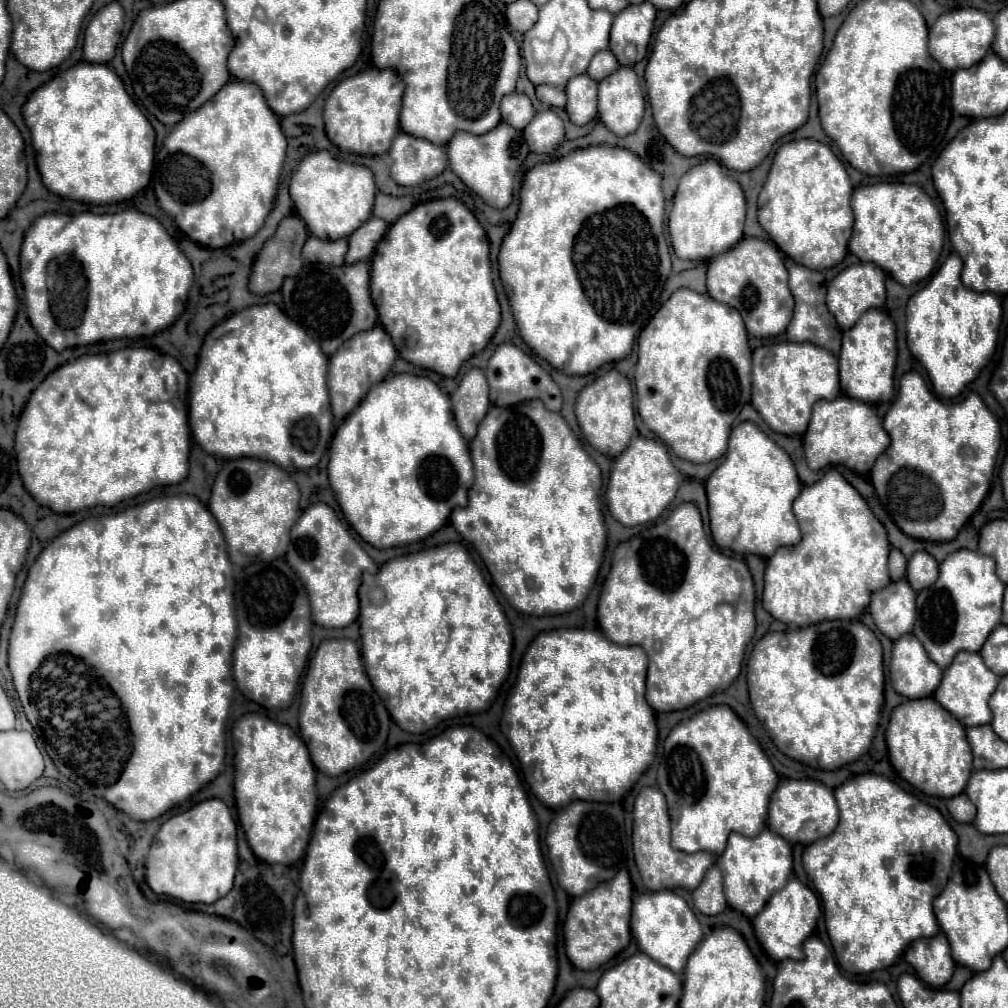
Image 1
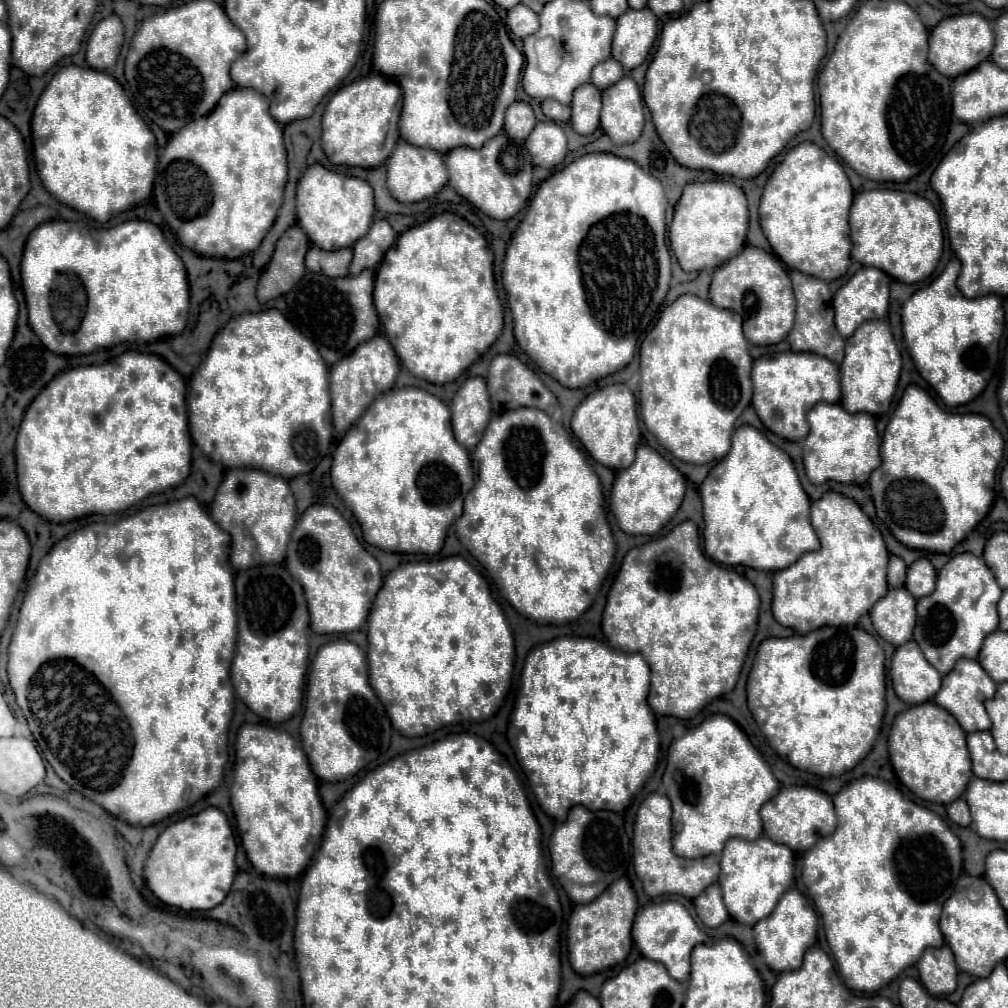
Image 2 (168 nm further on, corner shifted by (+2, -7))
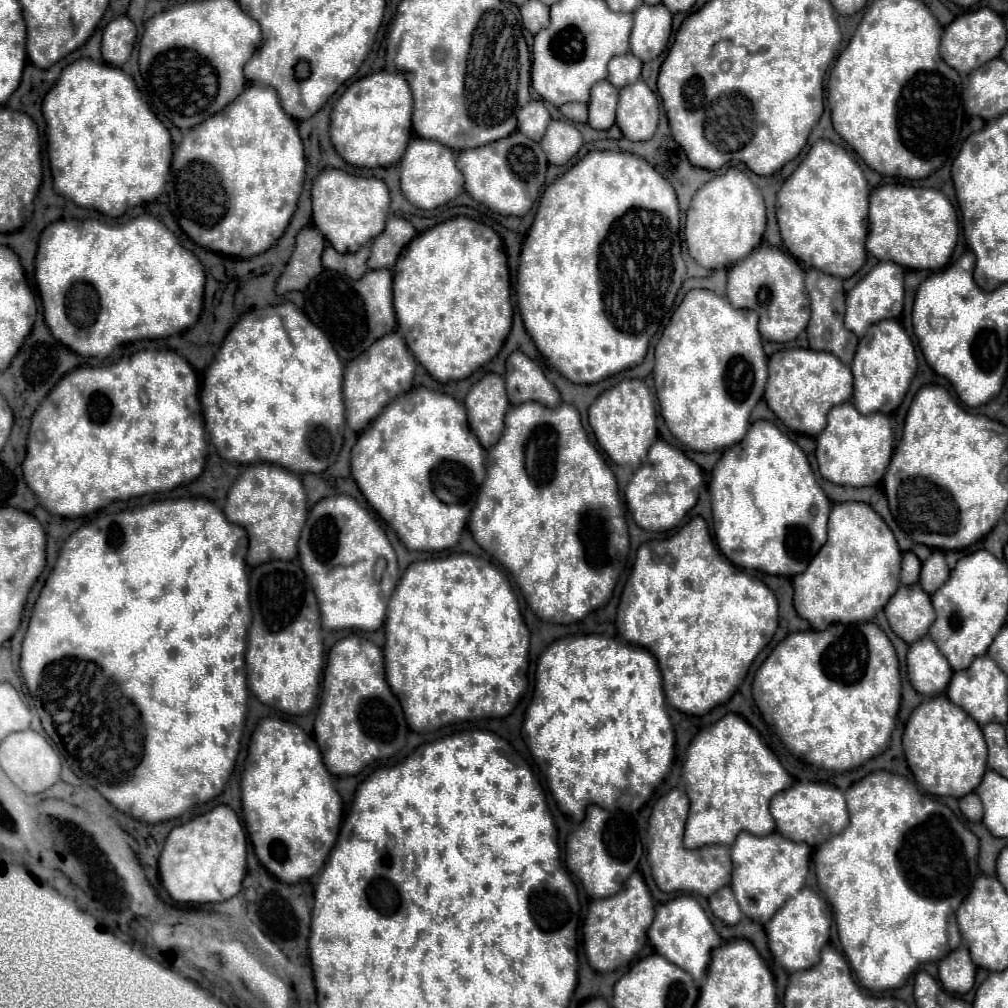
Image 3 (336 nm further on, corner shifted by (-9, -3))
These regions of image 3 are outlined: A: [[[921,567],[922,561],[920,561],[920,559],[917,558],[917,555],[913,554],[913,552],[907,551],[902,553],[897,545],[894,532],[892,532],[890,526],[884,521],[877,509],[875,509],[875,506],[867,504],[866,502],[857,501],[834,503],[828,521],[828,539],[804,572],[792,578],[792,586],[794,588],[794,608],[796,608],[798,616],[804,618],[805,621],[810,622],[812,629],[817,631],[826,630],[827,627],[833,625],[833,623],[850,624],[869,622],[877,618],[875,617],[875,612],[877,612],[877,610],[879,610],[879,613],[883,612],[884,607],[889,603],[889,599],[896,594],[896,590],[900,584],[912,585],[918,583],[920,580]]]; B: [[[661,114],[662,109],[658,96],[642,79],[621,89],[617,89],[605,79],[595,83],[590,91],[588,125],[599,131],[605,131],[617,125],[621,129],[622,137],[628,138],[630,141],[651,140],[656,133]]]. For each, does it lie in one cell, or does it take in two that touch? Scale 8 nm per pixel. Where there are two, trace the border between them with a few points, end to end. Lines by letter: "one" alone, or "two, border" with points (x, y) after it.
A: two, border (902, 553), (899, 572), (899, 581), (901, 583)
B: two, border (620, 89), (615, 106), (616, 124)

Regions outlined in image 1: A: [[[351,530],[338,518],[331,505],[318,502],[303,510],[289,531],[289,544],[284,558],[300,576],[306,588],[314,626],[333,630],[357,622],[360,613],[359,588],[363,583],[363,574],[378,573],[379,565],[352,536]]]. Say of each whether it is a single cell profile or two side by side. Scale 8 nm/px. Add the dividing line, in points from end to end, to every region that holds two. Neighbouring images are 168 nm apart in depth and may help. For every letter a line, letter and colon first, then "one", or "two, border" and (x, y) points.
A: one

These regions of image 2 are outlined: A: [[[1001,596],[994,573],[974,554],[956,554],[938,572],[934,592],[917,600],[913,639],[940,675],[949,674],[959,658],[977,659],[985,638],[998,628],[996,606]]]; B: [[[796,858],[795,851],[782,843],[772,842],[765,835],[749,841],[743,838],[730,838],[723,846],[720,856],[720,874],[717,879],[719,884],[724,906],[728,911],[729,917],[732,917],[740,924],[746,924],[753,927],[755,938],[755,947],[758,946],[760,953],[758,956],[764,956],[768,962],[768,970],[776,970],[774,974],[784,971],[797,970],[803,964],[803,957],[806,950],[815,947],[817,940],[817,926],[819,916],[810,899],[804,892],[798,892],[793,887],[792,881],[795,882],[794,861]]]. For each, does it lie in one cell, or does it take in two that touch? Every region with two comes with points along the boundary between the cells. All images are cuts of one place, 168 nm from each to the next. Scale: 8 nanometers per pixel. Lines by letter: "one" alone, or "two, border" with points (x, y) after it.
A: one
B: two, border (792, 887), (778, 898), (773, 909), (765, 917), (752, 926)

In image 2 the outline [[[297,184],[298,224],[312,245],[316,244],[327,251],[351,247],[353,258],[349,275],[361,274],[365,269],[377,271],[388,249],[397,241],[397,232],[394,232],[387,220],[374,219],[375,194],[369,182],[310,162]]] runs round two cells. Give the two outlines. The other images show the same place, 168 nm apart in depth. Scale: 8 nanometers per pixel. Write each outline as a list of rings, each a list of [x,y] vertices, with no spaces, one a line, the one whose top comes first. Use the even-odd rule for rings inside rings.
[[[310,162],[303,175],[298,179],[296,192],[296,214],[298,224],[304,230],[310,242],[322,250],[333,251],[353,247],[359,238],[365,237],[375,217],[375,194],[369,182],[352,175],[329,169],[320,163]]]
[[[374,219],[368,233],[353,244],[353,258],[349,275],[361,274],[362,270],[377,271],[388,249],[397,241],[397,232],[385,219]]]

